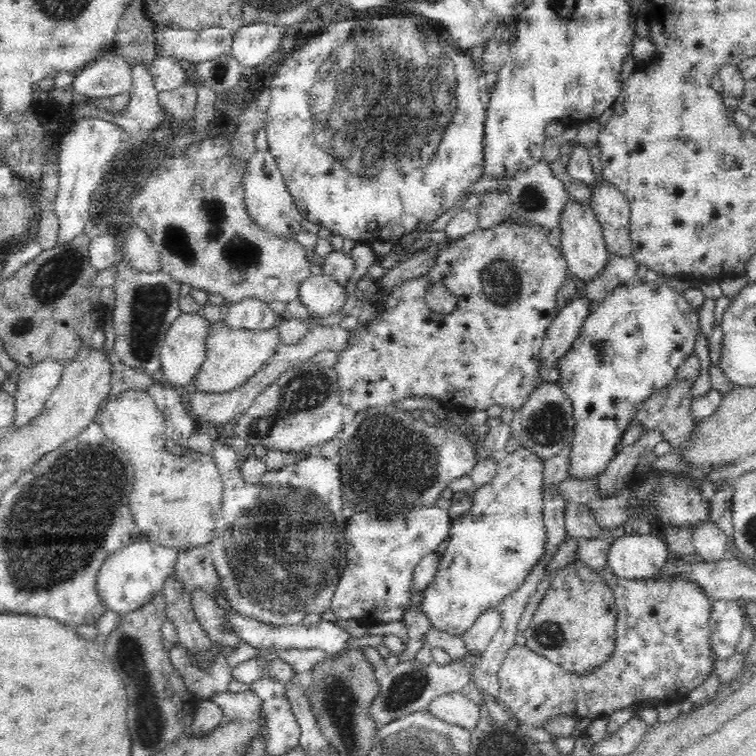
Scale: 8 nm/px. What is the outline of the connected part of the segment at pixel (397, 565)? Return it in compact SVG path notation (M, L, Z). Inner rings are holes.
M419 508L394 519L358 512L346 522L347 562L331 598L330 610L337 618L356 618L364 626L400 620L411 606L415 566L444 540L449 540L454 524L450 508Z

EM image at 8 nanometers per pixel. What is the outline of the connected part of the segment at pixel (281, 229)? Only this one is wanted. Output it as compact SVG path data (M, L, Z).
M256 151L246 162L247 172L243 178L247 211L255 221L274 234L298 235L302 230L303 214L296 206L295 198L288 190L283 171L279 169L275 155L268 151Z

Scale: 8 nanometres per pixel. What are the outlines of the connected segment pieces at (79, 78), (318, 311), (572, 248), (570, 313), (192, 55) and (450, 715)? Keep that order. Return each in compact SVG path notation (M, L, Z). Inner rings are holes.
M106 54L74 73L73 92L90 98L108 98L132 88L132 65L125 56Z
M323 272L310 275L299 286L298 299L309 314L316 318L324 318L338 312L345 304L346 298L347 292L344 286Z
M569 197L561 207L559 227L562 229L560 250L567 260L567 270L584 283L590 282L594 276L598 276L604 270L610 254L603 237L603 228L593 208L575 202Z
M577 294L566 304L562 306L550 323L546 338L543 342L543 376L546 377L552 368L556 367L556 362L570 350L572 342L576 340L578 332L588 312L590 312L590 303L592 300Z
M216 26L190 32L157 30L155 34L159 56L174 57L187 65L193 65L206 59L219 59L231 55L236 32Z
M451 692L432 700L427 709L436 715L436 718L472 731L478 726L483 707L461 692Z

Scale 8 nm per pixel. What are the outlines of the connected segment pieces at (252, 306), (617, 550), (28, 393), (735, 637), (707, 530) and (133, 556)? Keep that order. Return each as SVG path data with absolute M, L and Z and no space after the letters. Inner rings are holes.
M243 298L240 302L231 303L224 317L228 326L248 330L271 329L278 326L281 318L268 302L260 298Z
M652 533L624 534L612 543L607 566L620 578L650 579L657 577L668 562L668 552L667 542Z
M47 358L19 373L15 394L16 414L10 429L20 429L42 412L45 402L59 385L65 366L54 358Z
M741 600L712 601L710 620L711 646L715 656L728 661L734 657L742 630L747 627L747 613Z
M704 522L694 528L692 542L697 559L714 562L729 557L727 534L714 522Z
M141 537L112 553L99 570L99 593L107 608L123 615L148 604L156 594L163 592L168 578L175 574L178 557L178 549L157 545Z

